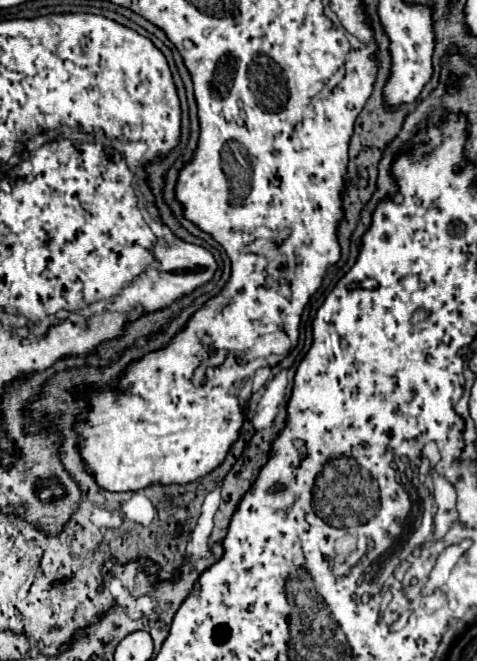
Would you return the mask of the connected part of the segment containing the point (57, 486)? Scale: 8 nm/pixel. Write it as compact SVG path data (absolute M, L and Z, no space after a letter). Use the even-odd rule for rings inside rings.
M44 478L36 482L36 496L46 504L52 500L60 500L66 496L66 488L60 484L58 478Z

